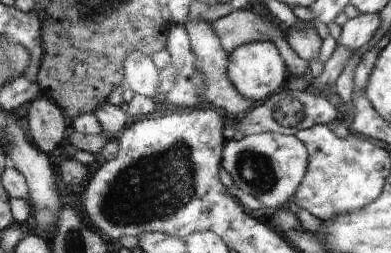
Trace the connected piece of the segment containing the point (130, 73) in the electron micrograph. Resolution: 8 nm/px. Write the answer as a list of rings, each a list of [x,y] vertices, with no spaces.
[[[131,52],[125,60],[124,87],[152,100],[161,99],[159,73],[160,69],[153,63],[152,57]]]

